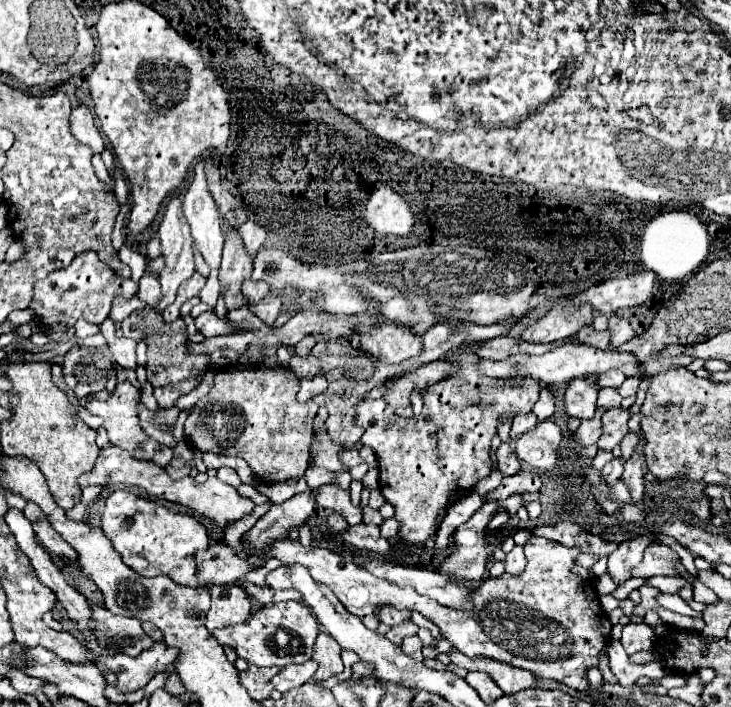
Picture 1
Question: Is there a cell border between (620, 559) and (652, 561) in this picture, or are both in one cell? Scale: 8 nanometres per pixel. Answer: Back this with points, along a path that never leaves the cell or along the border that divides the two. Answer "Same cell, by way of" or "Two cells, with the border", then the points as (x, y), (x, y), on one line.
Two cells, with the border (632, 577), (631, 570), (641, 562), (644, 551), (653, 542)

